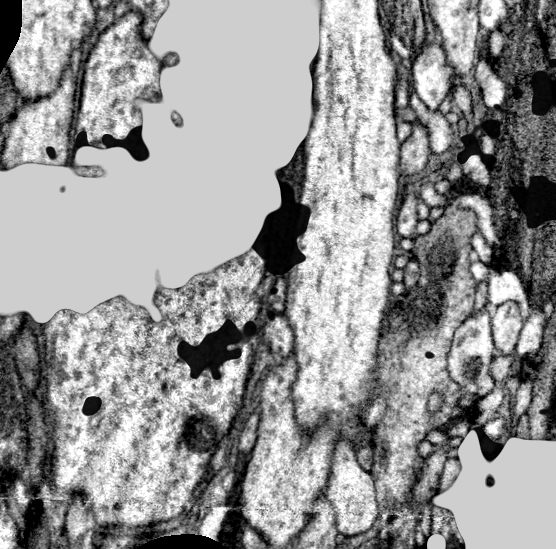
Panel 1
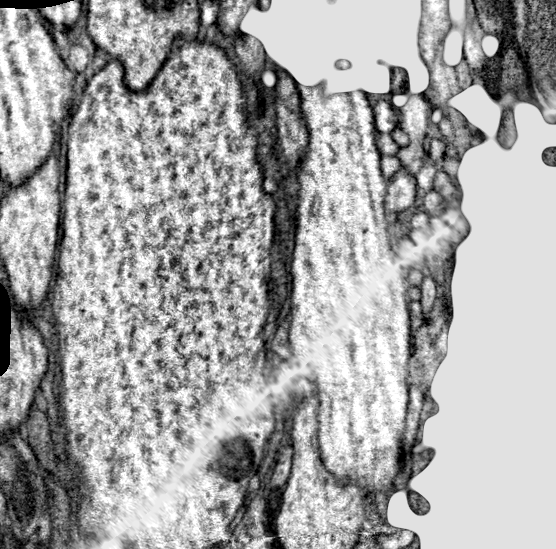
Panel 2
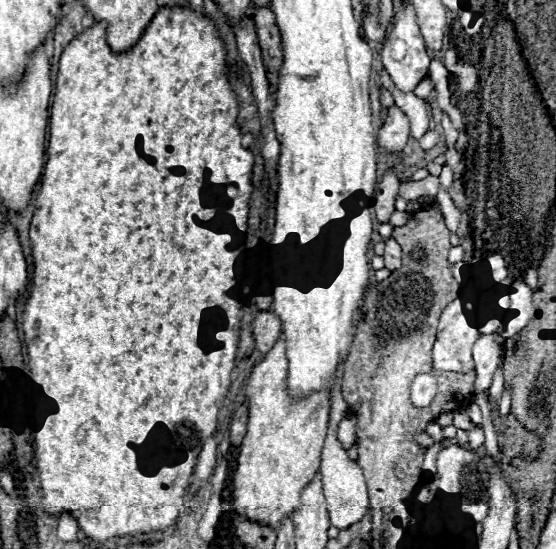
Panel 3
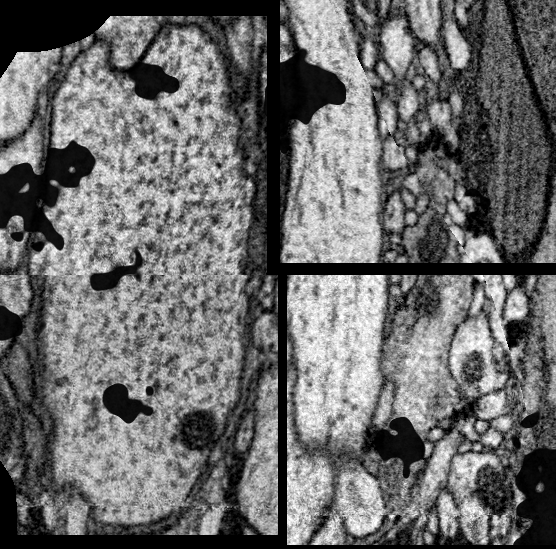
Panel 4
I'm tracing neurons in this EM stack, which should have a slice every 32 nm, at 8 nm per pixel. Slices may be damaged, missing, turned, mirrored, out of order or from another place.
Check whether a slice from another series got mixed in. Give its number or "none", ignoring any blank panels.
none

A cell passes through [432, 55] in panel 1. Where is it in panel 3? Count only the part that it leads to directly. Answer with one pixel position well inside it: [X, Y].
[405, 57]

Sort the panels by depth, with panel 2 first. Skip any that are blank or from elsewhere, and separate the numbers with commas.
2, 4, 1, 3

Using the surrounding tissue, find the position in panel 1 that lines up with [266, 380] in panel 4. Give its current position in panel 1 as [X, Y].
[273, 383]

